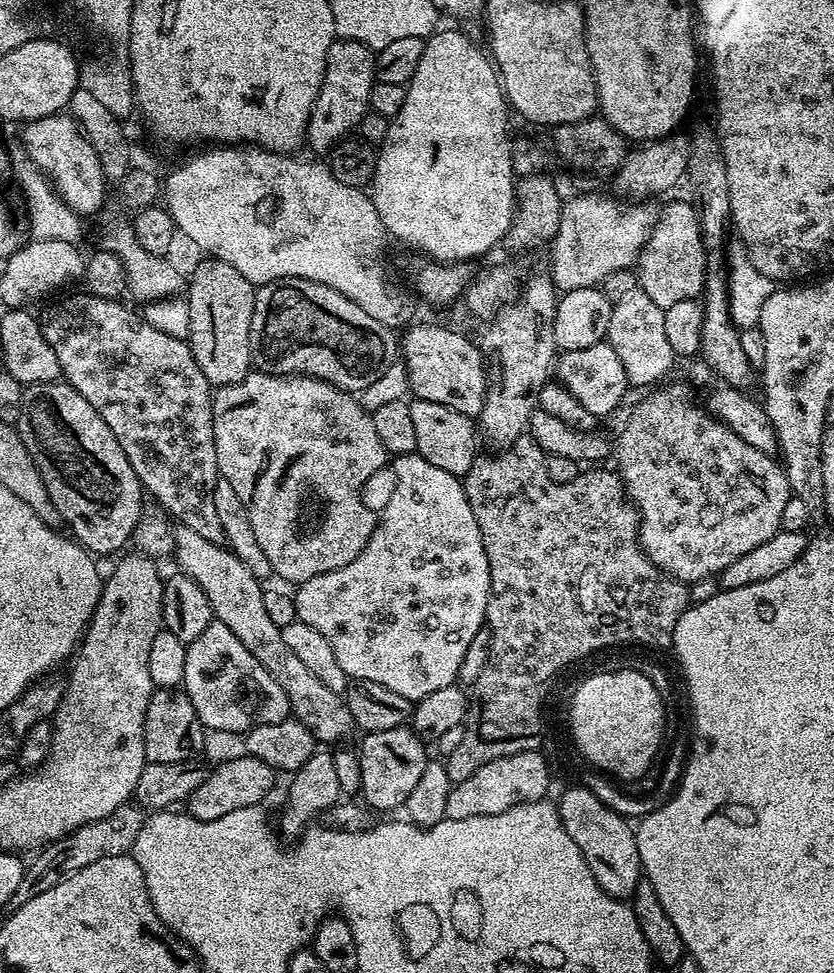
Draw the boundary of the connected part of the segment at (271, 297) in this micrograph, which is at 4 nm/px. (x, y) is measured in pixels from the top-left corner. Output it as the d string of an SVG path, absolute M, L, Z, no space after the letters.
M302 278L275 280L256 288L250 346L253 365L259 371L275 376L313 376L353 394L363 393L398 360L398 336L393 329L382 326L378 318L370 318L370 314L346 298L346 294L338 294L338 290L330 286Z

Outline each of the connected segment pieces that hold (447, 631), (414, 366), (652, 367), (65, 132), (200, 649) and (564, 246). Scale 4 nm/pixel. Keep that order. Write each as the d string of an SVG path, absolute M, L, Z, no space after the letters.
M419 454L410 456L397 456L391 461L390 469L396 475L396 485L384 504L384 509L379 509L376 529L370 534L370 542L346 566L338 570L330 570L326 574L318 574L310 578L304 584L295 589L296 618L306 622L306 626L314 626L326 642L330 642L330 650L334 650L334 658L338 658L338 666L353 681L365 680L366 682L378 682L378 686L386 686L386 690L394 690L394 694L402 694L402 698L410 701L426 698L426 694L434 694L434 690L442 690L442 686L450 686L457 683L462 658L466 658L466 646L478 630L486 624L486 606L490 594L490 566L486 558L486 550L482 546L482 534L478 530L478 518L474 518L474 510L470 510L470 502L464 493L464 485L461 477L454 474L446 474L446 470L438 470L426 462Z
M413 323L402 336L402 363L408 370L408 386L415 399L438 402L442 406L458 410L458 414L479 417L488 394L488 370L483 352L462 333L455 332L452 328L443 328L440 324Z
M639 290L613 303L606 343L614 346L614 354L621 359L622 368L626 370L626 378L633 389L659 385L663 381L660 379L674 363L670 341L666 338L664 309L654 306L654 302L650 302L650 298Z
M57 114L27 121L20 140L29 161L35 164L49 180L56 193L68 203L81 218L92 216L104 204L106 181L102 162L95 153L95 146L85 135L83 127L71 115Z
M217 619L188 645L182 691L190 698L205 729L211 731L213 728L216 732L243 734L254 726L282 722L290 716L286 690L282 690L266 666L238 642L230 626Z
M588 192L563 201L560 228L550 245L550 275L561 293L603 285L610 274L623 268L631 269L639 261L640 252L656 226L658 208L652 202L625 202L612 196Z

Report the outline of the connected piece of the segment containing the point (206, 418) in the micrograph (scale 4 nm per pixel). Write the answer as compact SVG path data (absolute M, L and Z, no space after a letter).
M87 290L79 291L61 300L53 299L53 304L38 316L46 342L50 342L54 354L58 354L61 377L78 390L78 394L102 414L102 422L114 430L114 438L118 438L118 446L126 450L126 458L130 458L130 466L134 474L138 474L145 493L151 499L153 496L179 527L195 530L202 538L223 545L222 522L214 507L214 486L221 480L212 421L214 392L206 374L202 374L196 364L191 344L187 339L180 337L179 340L163 332L163 327L151 325L139 311L127 308L120 300L107 300Z

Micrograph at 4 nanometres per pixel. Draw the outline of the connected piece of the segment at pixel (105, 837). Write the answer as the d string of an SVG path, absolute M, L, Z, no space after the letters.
M129 802L118 806L114 814L106 814L106 818L98 818L98 822L90 822L86 826L74 829L73 832L67 832L65 836L53 840L50 844L43 845L33 855L37 856L33 858L32 864L30 860L25 867L24 881L22 886L18 886L11 907L22 906L32 896L42 894L42 890L50 890L50 886L54 886L71 872L90 866L90 862L98 862L98 858L118 858L129 855L138 838L138 830L142 830L145 819L145 809Z

